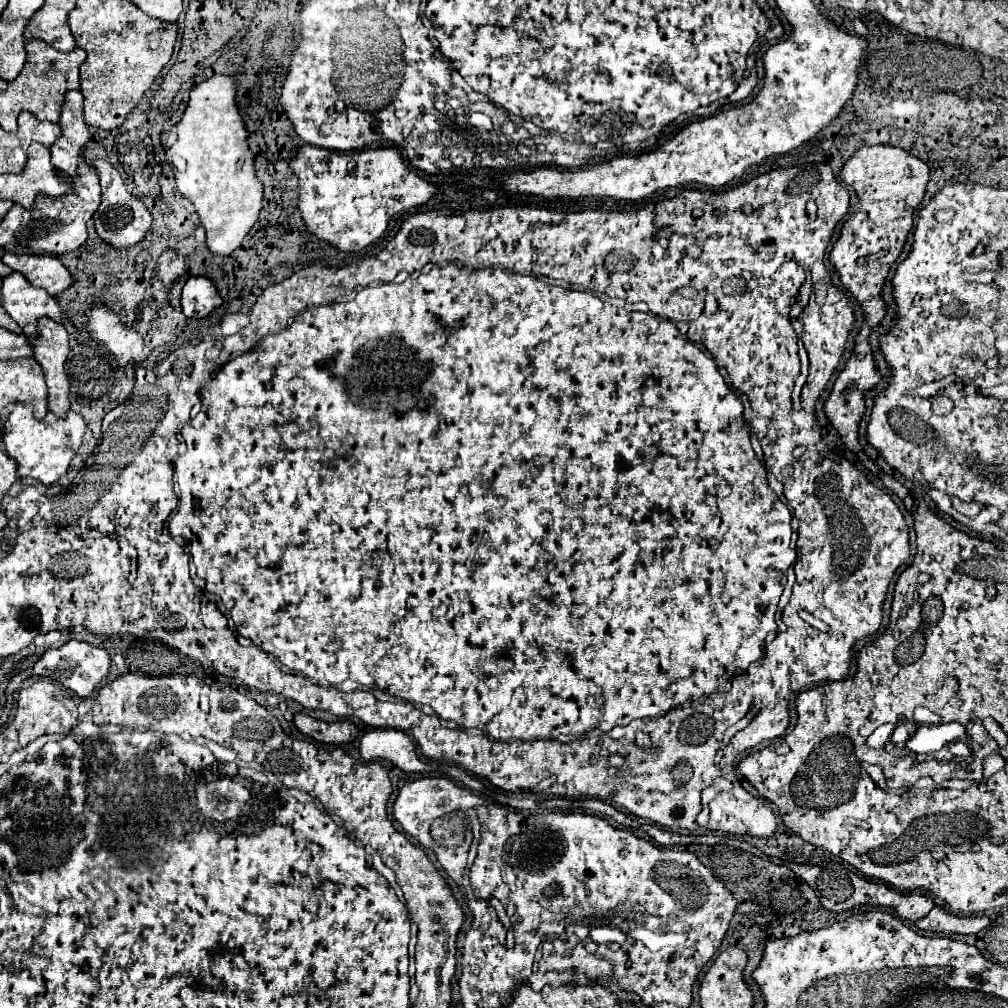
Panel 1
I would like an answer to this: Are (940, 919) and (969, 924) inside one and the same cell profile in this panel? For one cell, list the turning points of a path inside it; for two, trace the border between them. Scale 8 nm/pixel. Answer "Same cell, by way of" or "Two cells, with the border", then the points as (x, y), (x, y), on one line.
Same cell, by way of (955, 923)

